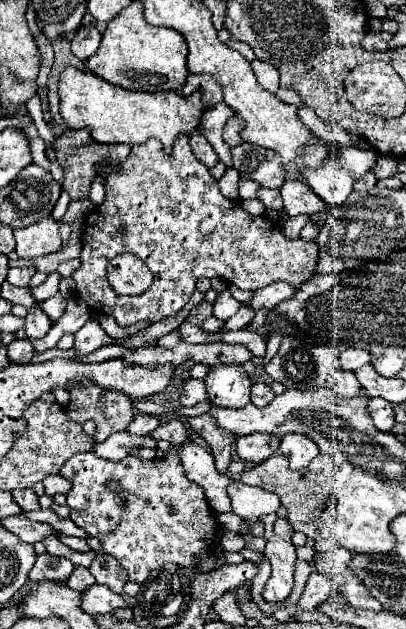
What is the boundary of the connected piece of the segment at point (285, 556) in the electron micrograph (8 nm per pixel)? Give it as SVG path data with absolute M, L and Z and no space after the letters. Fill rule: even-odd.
M277 517L273 533L265 545L265 557L271 561L273 573L265 585L263 599L267 603L277 603L289 597L293 589L293 571L295 571L295 547L292 543L293 527L287 519Z

